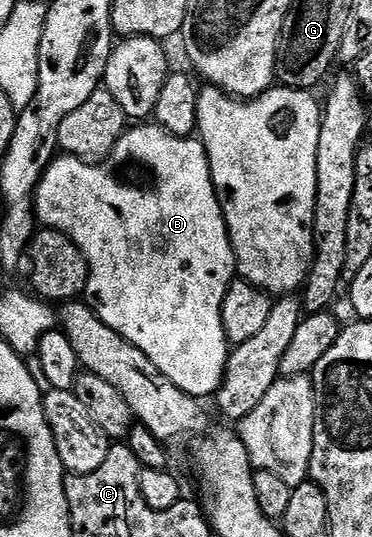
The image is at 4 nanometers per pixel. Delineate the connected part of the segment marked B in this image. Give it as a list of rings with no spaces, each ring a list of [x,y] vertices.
[[[154,123],[140,125],[143,125],[140,129],[128,128],[102,163],[92,163],[82,157],[70,155],[56,156],[35,191],[35,215],[46,228],[64,233],[86,255],[88,268],[86,296],[98,317],[106,325],[113,327],[113,331],[117,331],[117,335],[124,337],[130,345],[141,350],[153,363],[153,367],[157,367],[157,371],[161,371],[165,379],[181,387],[181,391],[196,399],[204,399],[203,397],[207,396],[210,398],[218,393],[219,385],[223,382],[223,372],[227,369],[229,342],[223,326],[223,300],[237,273],[235,252],[223,218],[223,206],[215,196],[215,184],[211,178],[209,159],[202,141],[191,137],[174,137]]]

